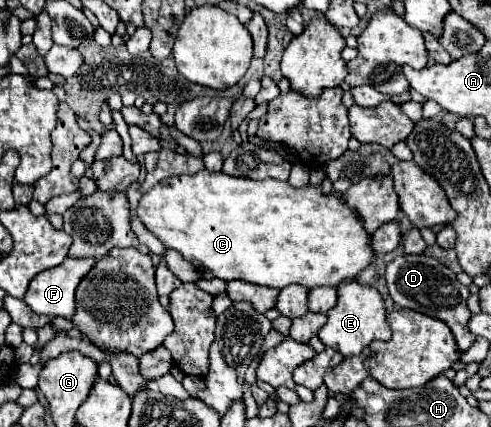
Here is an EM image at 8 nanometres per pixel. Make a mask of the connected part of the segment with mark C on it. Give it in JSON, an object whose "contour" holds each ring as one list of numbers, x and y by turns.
{"contour":[[202,169,194,175,178,175,160,181,142,195,136,211,144,227,156,235,166,249,178,251,202,273,224,281,242,279,274,289,282,289,290,283,300,283,308,289,318,285,336,287,344,279,354,279,374,259,368,247,370,235,362,229,362,221,358,221,354,211,336,195,324,195,322,189,312,185,296,189,276,179,252,181]]}

